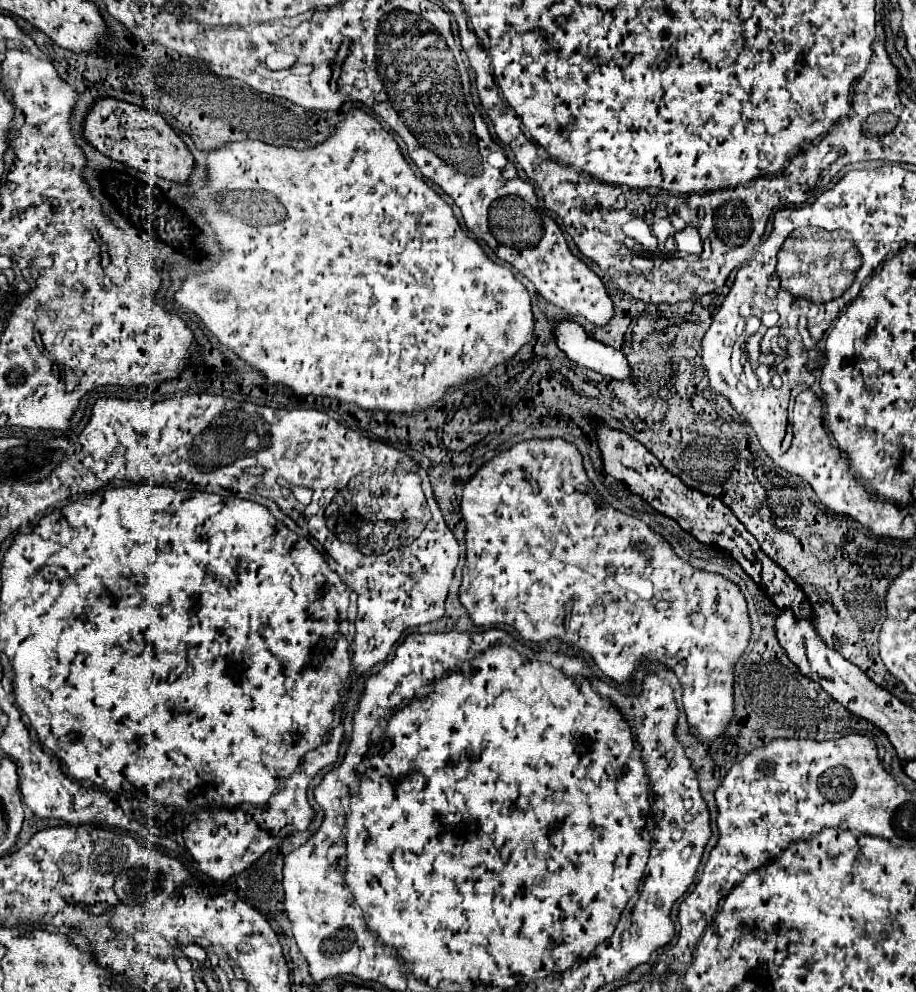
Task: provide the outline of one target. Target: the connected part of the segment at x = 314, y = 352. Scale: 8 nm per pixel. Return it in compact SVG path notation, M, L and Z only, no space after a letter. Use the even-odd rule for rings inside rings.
M354 108L352 112L348 112L346 118L344 118L344 122L340 122L340 124L336 126L334 134L332 134L324 144L320 144L320 146L316 146L316 148L308 148L308 150L276 148L276 146L270 146L270 144L262 144L262 142L258 142L258 140L246 140L246 142L236 142L236 144L230 144L230 146L224 146L222 150L216 150L216 152L208 152L208 186L202 188L202 190L198 190L190 202L192 202L194 206L198 206L200 212L208 218L208 222L214 226L218 242L220 242L220 246L222 246L222 262L220 262L214 270L208 270L208 272L204 272L204 274L186 276L182 290L176 292L174 300L176 300L178 304L190 308L194 314L198 314L198 316L202 318L202 322L210 328L210 332L212 332L224 346L228 346L230 350L234 350L240 358L244 358L244 360L246 360L248 364L252 364L254 368L262 370L270 384L284 384L284 386L288 386L288 388L290 388L292 392L296 392L296 394L302 394L302 396L304 396L304 394L330 396L330 398L338 398L338 400L344 400L344 402L354 402L354 404L358 404L360 408L366 408L366 410L386 410L386 412L410 414L410 412L414 412L414 410L424 410L424 408L434 406L450 388L454 388L454 386L458 386L458 384L464 384L464 382L468 382L468 380L472 380L472 378L476 378L476 376L480 376L480 374L486 374L486 372L492 370L492 366L502 364L504 360L512 358L512 356L532 338L532 334L534 334L534 320L532 320L532 310L530 310L530 296L528 296L526 288L522 286L522 282L518 282L518 280L514 278L514 274L512 274L510 268L492 262L492 260L484 254L482 246L480 246L474 238L470 238L464 230L460 230L458 220L456 220L452 208L446 204L444 198L440 198L440 196L432 190L432 186L428 186L422 178L418 178L418 176L414 174L414 170L412 170L412 168L408 166L408 162L402 158L400 148L398 148L394 136L392 136L390 132L386 132L386 130L380 126L380 122L376 122L370 114L366 114L366 112L358 110L358 108ZM274 196L276 196L276 200L282 204L282 208L286 210L286 218L282 218L280 222L274 220Z

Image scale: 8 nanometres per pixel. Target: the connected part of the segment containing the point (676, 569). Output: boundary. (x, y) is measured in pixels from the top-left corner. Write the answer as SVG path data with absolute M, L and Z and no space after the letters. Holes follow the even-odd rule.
M554 438L554 440L526 440L516 444L514 448L496 454L490 462L486 462L464 486L464 498L462 498L462 516L466 522L466 564L464 564L464 578L462 578L462 586L460 586L460 602L462 606L470 612L470 618L476 626L496 626L496 624L508 624L514 626L518 630L518 634L524 640L532 640L532 642L546 642L550 638L562 638L568 644L576 644L578 648L586 650L598 664L598 668L612 680L620 682L620 684L628 684L628 678L634 674L636 670L636 662L642 658L648 660L658 660L662 662L666 668L674 670L682 688L684 688L684 708L686 708L686 716L688 716L688 724L690 730L696 738L706 738L706 740L714 740L718 738L728 722L734 718L734 662L744 654L746 646L748 646L748 638L750 638L750 620L748 620L748 608L746 608L746 600L740 592L740 588L736 584L732 584L730 580L718 576L718 574L708 574L708 572L700 572L694 570L690 564L682 562L674 550L658 536L654 534L642 520L622 514L618 510L614 510L612 506L596 506L596 490L592 486L592 482L588 480L584 466L582 466L582 456L578 452L578 448L574 444L568 444L562 438ZM616 574L640 574L646 580L650 580L654 584L654 596L650 600L642 600L640 596L636 596L636 592L624 590L616 584ZM700 612L704 614L706 622L702 628L696 628L690 624L688 616Z

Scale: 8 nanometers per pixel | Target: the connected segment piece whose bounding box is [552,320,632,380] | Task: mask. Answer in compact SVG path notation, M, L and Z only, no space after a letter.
M558 320L552 326L552 334L556 338L556 346L572 362L618 380L628 380L632 376L624 354L590 338L578 322Z

